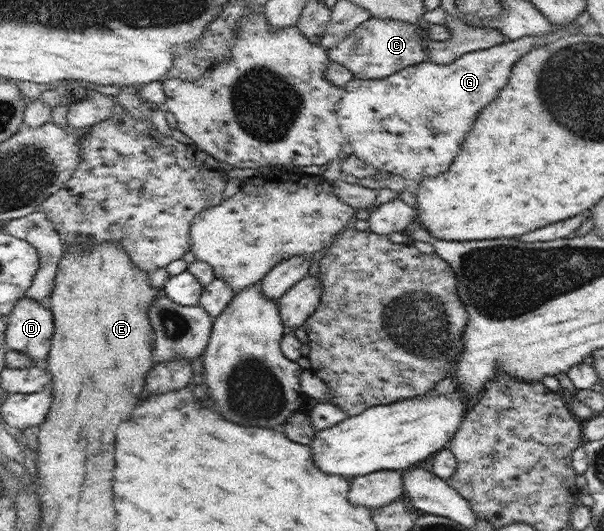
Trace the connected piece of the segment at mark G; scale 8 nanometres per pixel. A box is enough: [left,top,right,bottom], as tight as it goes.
[337,26,576,182]

